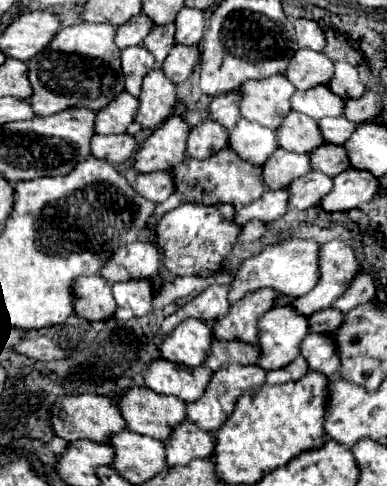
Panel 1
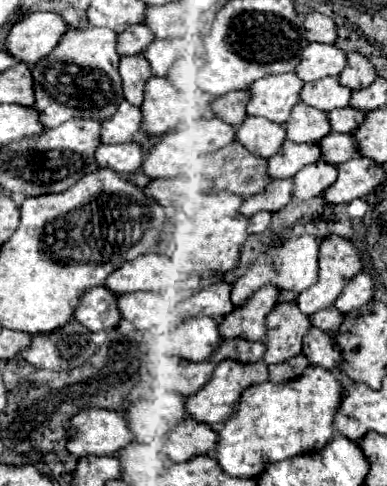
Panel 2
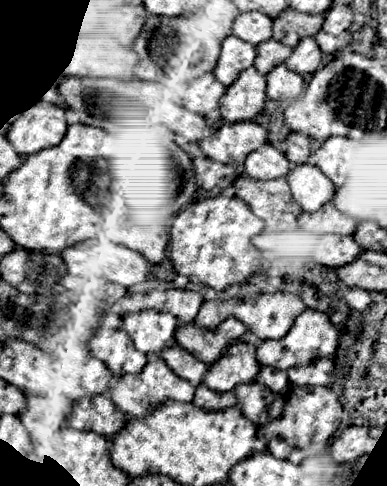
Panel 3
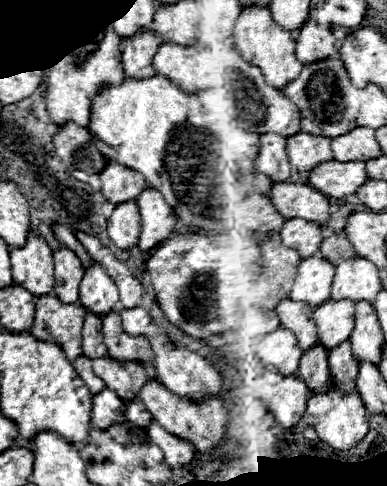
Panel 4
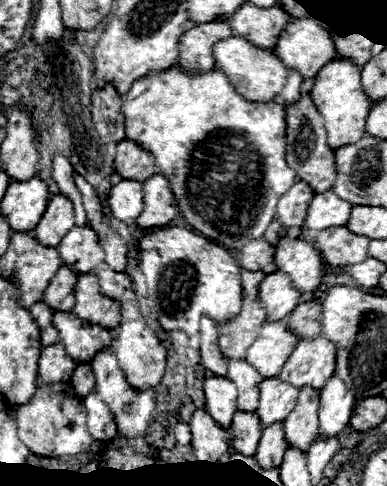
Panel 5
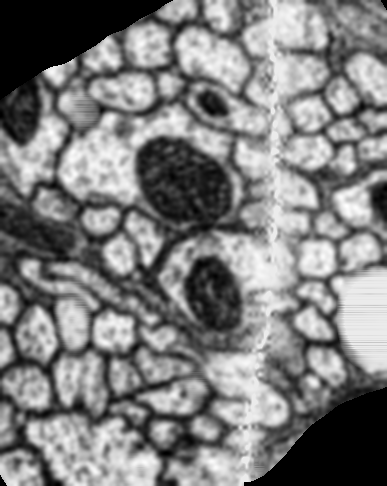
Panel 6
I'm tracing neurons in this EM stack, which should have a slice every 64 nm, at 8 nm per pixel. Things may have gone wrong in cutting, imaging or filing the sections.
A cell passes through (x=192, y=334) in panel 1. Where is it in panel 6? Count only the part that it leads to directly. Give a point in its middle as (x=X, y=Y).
(x=109, y=331)

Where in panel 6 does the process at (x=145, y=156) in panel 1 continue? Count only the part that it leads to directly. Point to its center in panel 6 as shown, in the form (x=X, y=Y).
(x=290, y=186)

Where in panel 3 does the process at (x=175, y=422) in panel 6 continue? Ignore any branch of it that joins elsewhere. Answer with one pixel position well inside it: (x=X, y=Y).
(x=254, y=401)

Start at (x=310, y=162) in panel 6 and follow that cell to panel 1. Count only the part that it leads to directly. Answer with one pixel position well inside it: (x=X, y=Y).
(x=157, y=99)

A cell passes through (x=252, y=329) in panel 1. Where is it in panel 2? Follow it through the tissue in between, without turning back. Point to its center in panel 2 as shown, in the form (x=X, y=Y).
(x=249, y=322)

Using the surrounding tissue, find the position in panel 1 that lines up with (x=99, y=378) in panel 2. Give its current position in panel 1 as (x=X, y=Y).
(x=101, y=369)

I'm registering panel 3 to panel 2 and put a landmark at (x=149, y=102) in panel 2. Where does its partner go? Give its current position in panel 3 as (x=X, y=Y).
(x=232, y=85)

